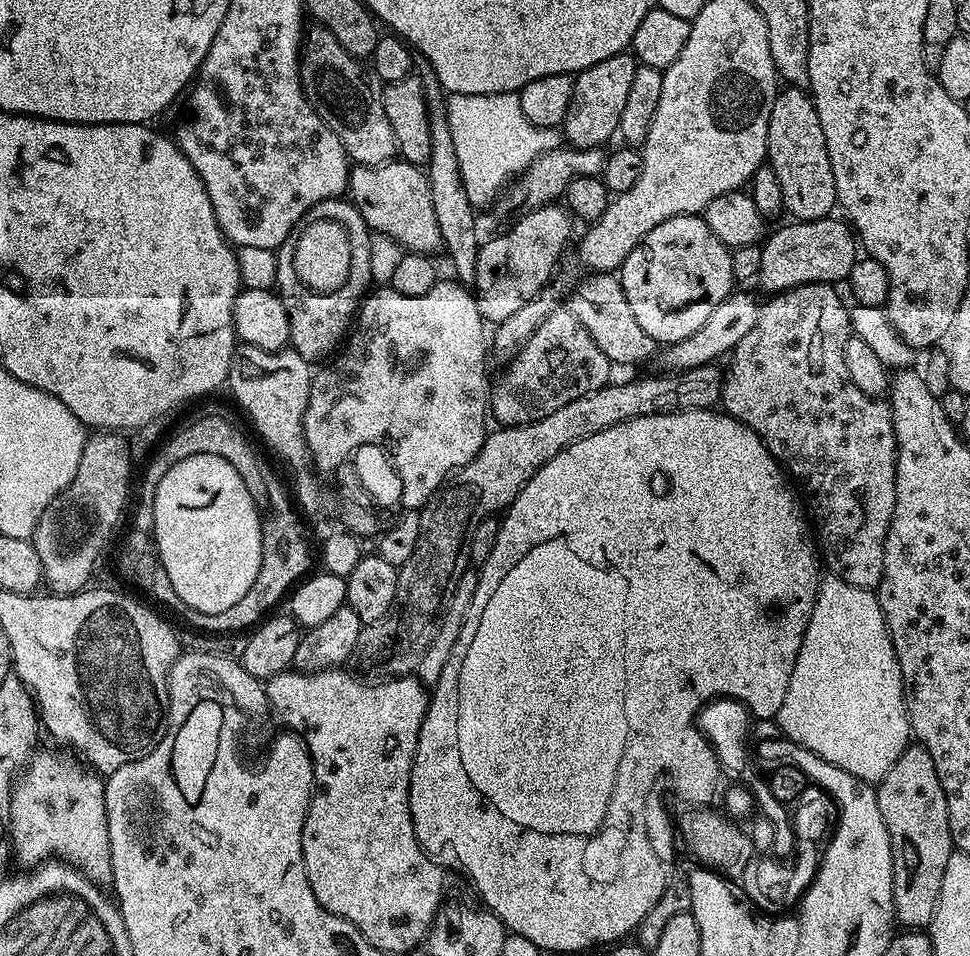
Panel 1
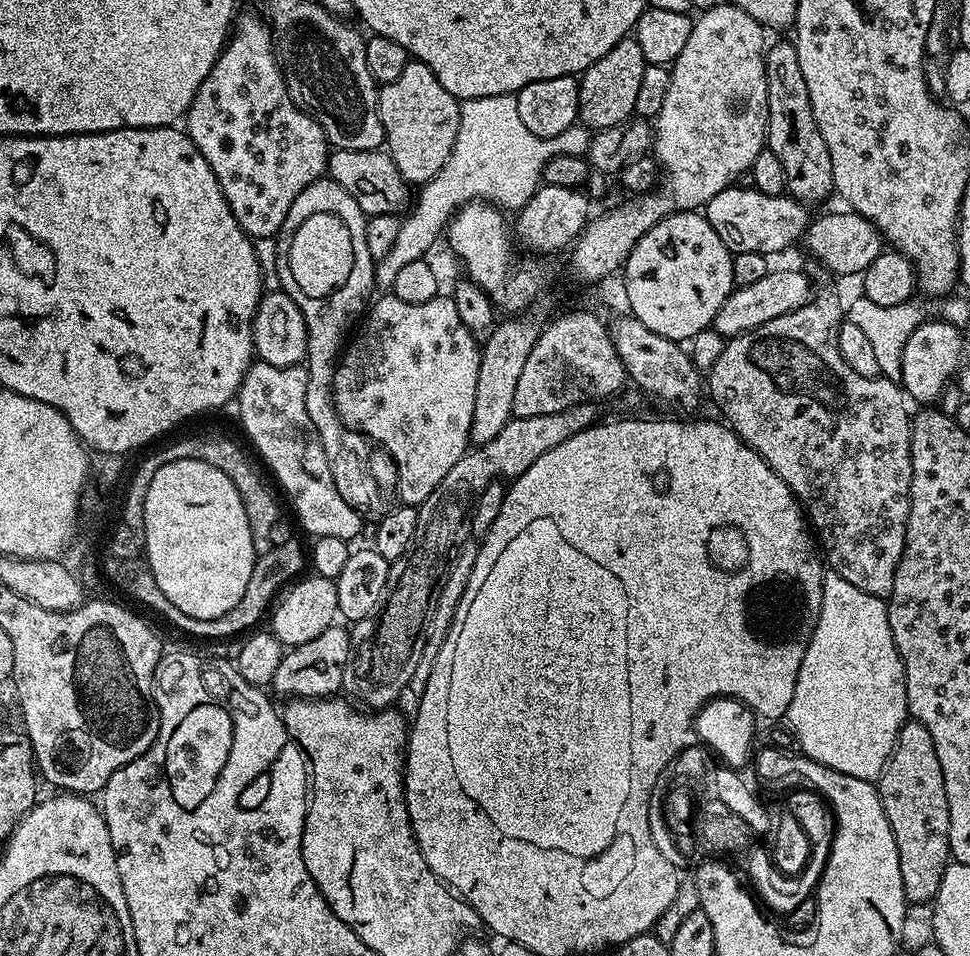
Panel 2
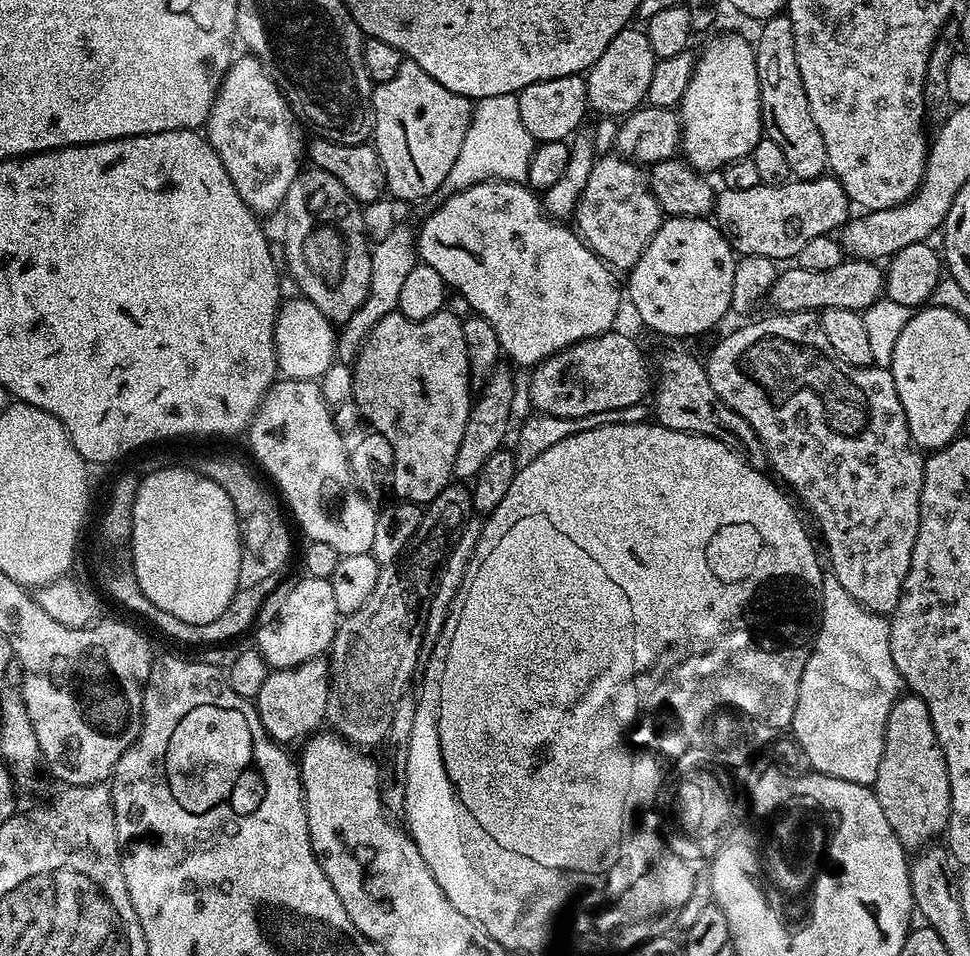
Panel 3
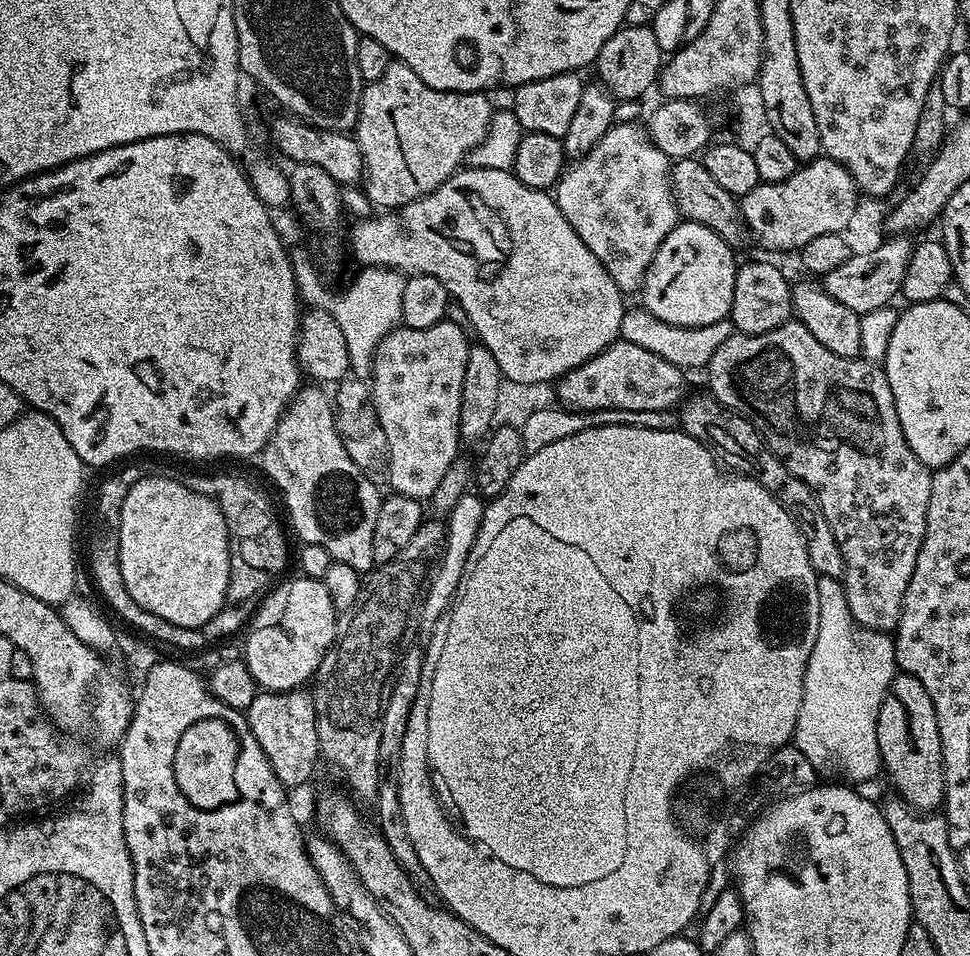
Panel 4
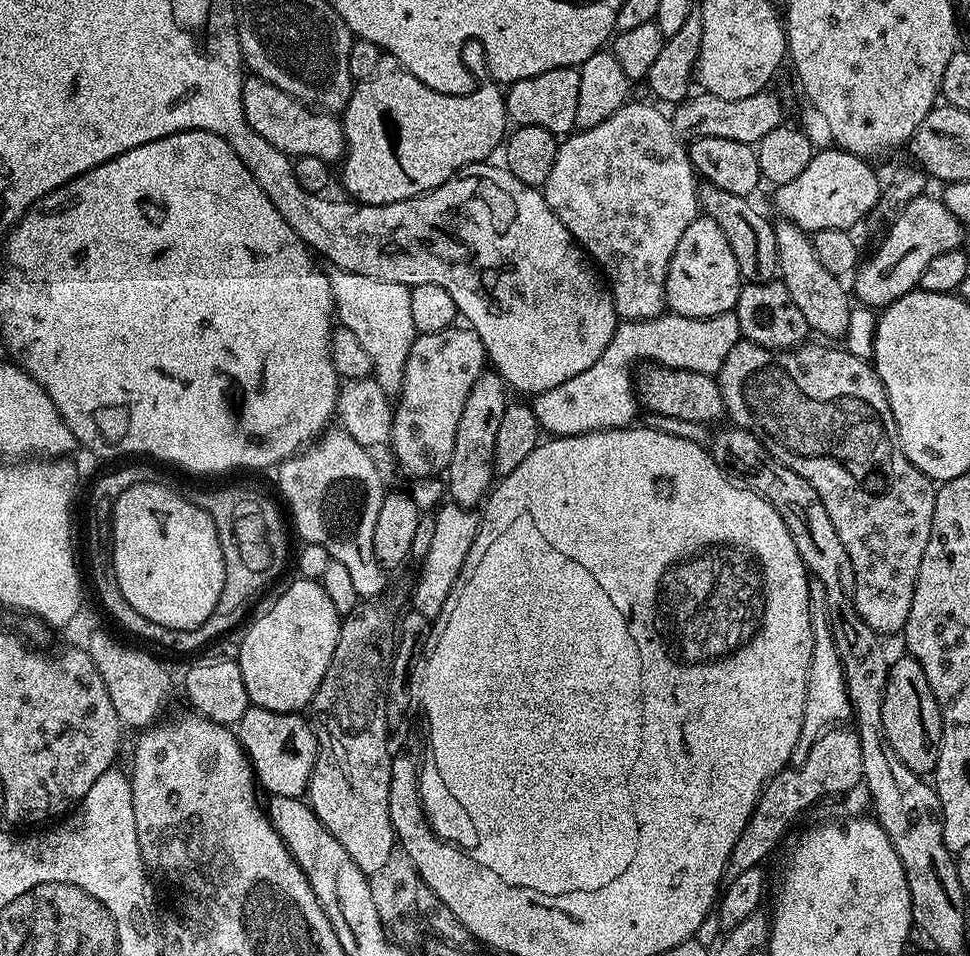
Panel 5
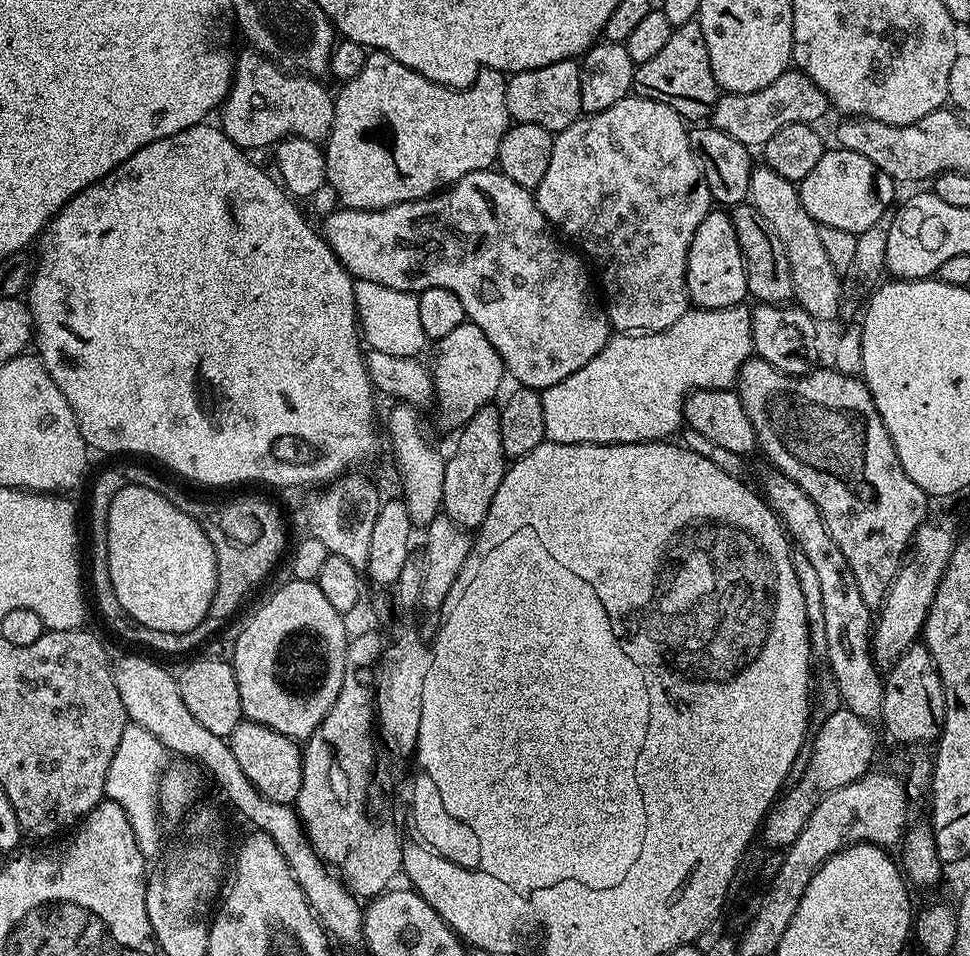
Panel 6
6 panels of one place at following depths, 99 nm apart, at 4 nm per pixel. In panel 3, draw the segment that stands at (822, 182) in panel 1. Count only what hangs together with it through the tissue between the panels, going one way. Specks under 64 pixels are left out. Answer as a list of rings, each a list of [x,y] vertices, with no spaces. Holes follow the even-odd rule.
[[[781,14],[763,21],[759,25],[760,41],[755,41],[756,65],[758,66],[758,86],[760,87],[760,121],[764,123],[763,135],[769,140],[778,142],[778,146],[784,151],[786,162],[790,162],[790,170],[793,177],[798,180],[813,180],[815,176],[825,175],[828,168],[828,159],[826,158],[826,142],[822,142],[822,134],[818,130],[818,126],[814,126],[814,118],[810,114],[810,102],[806,102],[806,86],[802,86],[802,74],[798,70],[798,58],[794,54],[794,26],[790,22],[790,18],[786,14]]]

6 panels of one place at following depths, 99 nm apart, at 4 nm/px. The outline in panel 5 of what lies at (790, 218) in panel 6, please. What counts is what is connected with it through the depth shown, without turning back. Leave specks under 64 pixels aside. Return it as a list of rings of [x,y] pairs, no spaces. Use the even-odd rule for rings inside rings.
[[[780,218],[774,224],[774,238],[778,242],[780,255],[779,279],[783,281],[790,297],[802,310],[809,329],[813,333],[821,332],[824,336],[843,337],[846,326],[850,322],[853,305],[848,304],[848,296],[844,293],[841,277],[830,274],[822,262],[818,262],[818,254],[812,245],[812,236],[804,232],[794,222]]]

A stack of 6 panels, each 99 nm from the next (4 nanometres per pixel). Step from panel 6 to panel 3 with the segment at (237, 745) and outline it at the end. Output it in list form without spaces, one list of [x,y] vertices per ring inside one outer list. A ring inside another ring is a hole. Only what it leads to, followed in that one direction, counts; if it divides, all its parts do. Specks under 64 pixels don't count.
[[[317,658],[302,662],[296,668],[278,668],[269,671],[262,690],[254,698],[260,721],[270,738],[281,746],[303,741],[325,723],[324,711],[328,705],[330,673],[327,659]]]

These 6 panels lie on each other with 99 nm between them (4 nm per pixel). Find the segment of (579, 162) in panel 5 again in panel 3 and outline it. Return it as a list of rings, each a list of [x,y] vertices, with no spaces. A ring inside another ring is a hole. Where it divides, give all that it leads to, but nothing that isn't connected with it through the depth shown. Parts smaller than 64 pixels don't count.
[[[619,154],[611,155],[601,155],[590,170],[590,178],[574,213],[575,227],[584,243],[605,264],[616,270],[631,270],[659,230],[662,213],[648,188],[645,169]]]

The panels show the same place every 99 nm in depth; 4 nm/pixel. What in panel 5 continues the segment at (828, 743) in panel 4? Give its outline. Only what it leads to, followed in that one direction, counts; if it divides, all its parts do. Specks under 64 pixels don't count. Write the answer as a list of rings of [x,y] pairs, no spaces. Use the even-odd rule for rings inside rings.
[[[812,578],[809,579],[808,589],[810,590],[810,618],[812,619],[812,633],[814,634],[814,650],[810,658],[810,674],[808,675],[808,689],[806,690],[806,710],[802,718],[802,734],[798,738],[798,746],[791,758],[793,765],[801,764],[806,758],[806,754],[810,754],[810,746],[814,746],[814,742],[819,738],[822,731],[820,720],[844,722],[850,716],[846,682],[836,647],[832,641],[832,632],[828,628],[828,611],[824,605],[824,587],[822,582]]]

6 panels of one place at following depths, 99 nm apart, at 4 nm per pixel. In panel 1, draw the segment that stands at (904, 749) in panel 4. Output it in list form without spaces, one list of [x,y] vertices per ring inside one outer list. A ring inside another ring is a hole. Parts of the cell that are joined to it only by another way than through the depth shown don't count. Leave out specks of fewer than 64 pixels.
[[[919,742],[909,743],[898,762],[875,785],[875,790],[878,810],[882,810],[882,822],[886,822],[892,843],[897,921],[908,930],[927,929],[936,913],[946,862],[950,862],[954,851],[946,794],[938,770],[934,770],[934,758]]]

